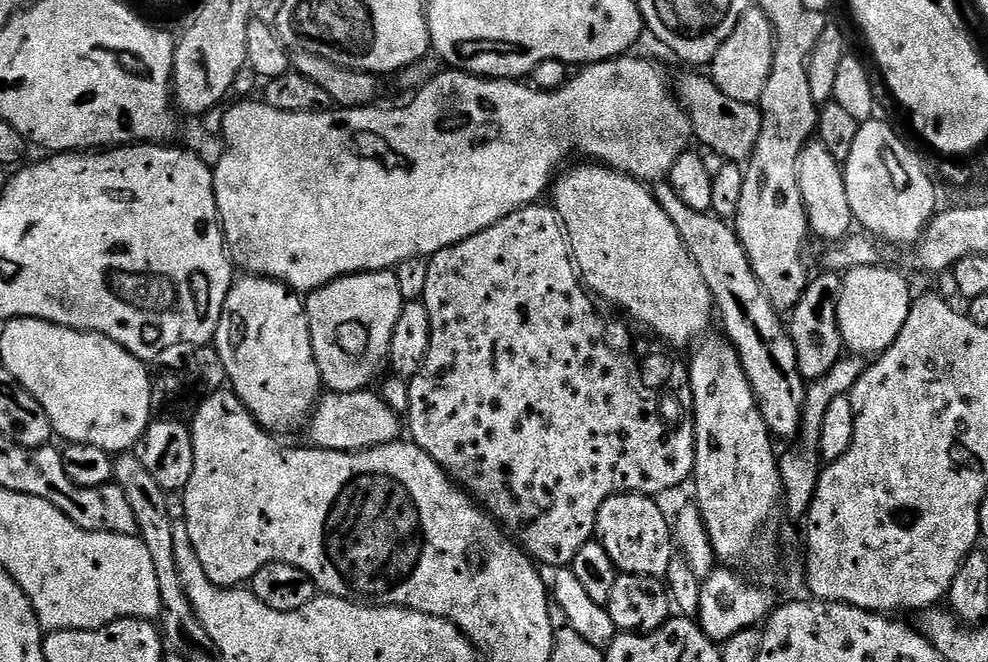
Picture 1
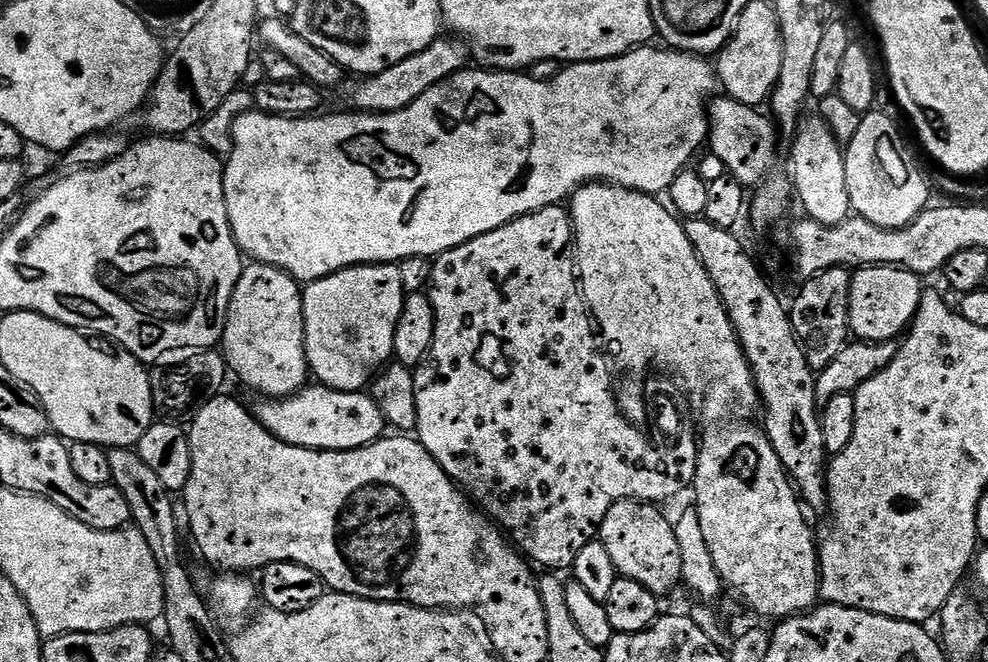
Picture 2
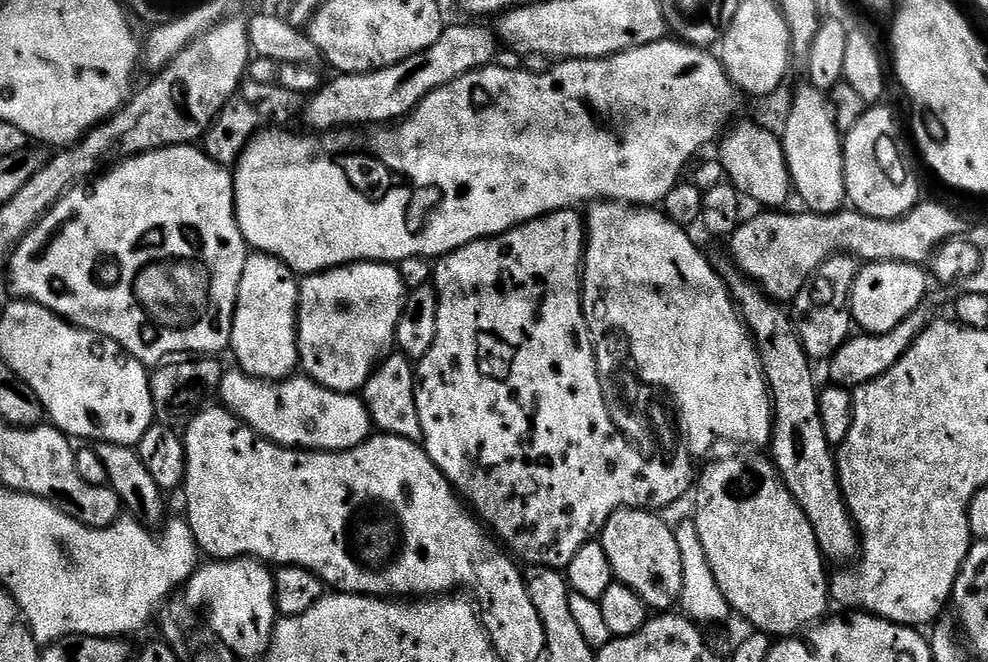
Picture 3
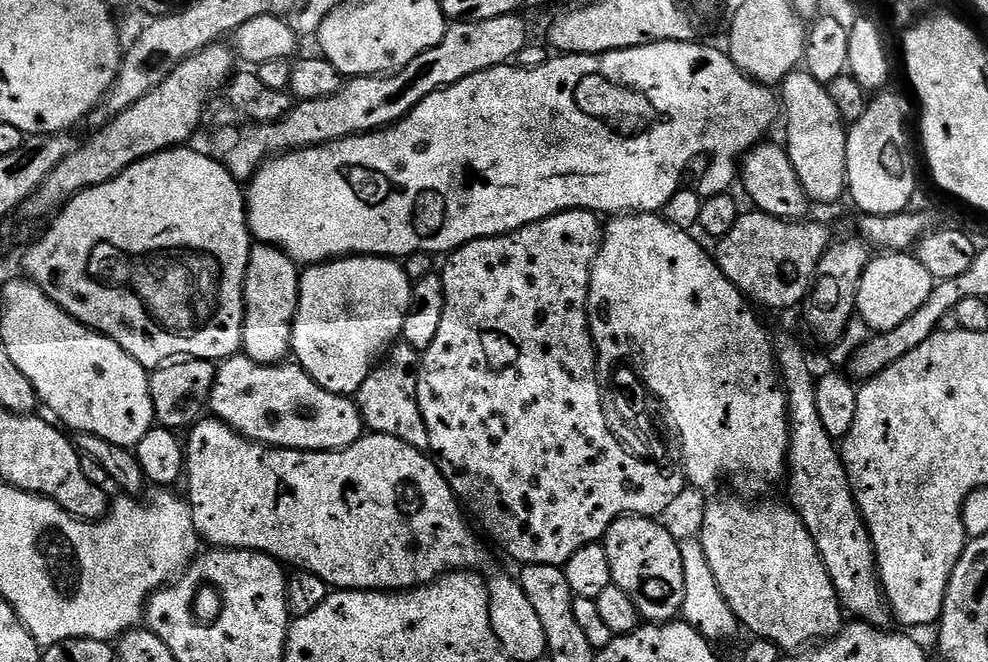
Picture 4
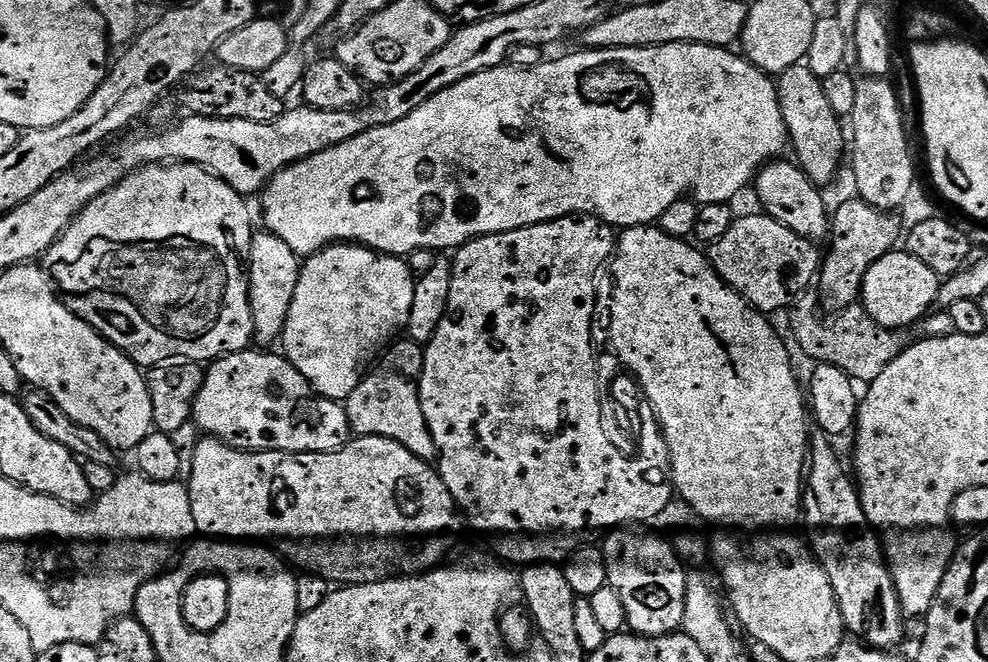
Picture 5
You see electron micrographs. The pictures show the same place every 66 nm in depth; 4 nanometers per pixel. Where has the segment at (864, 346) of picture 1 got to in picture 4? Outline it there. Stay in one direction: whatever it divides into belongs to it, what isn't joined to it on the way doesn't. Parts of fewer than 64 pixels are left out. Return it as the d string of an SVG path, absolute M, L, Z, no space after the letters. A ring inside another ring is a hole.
M893 252L877 257L877 260L876 257L869 259L862 274L856 311L859 319L867 324L873 333L879 334L902 326L902 322L906 322L906 318L910 318L910 314L914 314L914 310L918 310L918 306L926 302L926 298L930 298L934 281L930 270L926 270L926 266L922 266L922 262L918 262L915 255Z

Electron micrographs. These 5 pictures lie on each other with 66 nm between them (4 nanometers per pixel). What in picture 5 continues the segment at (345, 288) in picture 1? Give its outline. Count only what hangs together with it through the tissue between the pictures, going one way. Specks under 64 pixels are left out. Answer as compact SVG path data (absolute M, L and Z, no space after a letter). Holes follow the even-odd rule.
M347 242L332 244L316 252L300 266L294 302L290 302L290 314L286 318L282 337L283 355L304 375L308 387L316 395L337 402L347 400L364 379L369 365L381 355L385 345L407 329L415 285L414 273L401 257L385 256L382 252Z

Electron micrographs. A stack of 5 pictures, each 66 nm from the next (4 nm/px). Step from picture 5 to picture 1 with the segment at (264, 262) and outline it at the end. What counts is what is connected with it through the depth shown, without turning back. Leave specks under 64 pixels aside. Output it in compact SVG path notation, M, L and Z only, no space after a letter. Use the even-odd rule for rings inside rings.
M251 274L241 276L244 277L241 280L239 277L228 292L214 347L222 358L224 374L231 391L247 406L261 428L275 430L277 433L288 432L300 425L302 420L307 421L311 417L322 396L322 379L314 356L308 309L305 301L293 289L278 280Z

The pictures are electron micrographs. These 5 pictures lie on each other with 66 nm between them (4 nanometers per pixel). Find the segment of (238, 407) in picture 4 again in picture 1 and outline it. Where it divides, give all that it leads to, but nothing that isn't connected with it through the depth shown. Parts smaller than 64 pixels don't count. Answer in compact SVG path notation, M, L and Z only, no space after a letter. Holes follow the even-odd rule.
M329 391L317 403L307 428L315 447L329 448L331 452L362 452L366 448L379 448L399 441L402 416L390 408L379 391Z

